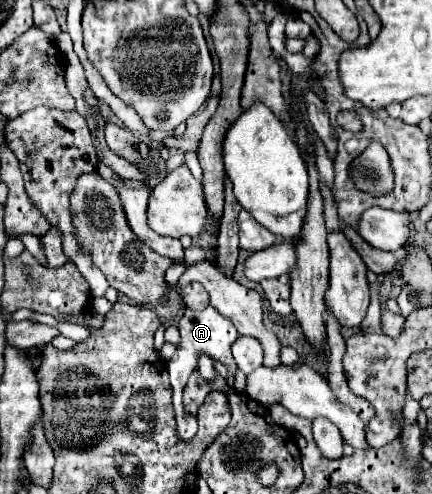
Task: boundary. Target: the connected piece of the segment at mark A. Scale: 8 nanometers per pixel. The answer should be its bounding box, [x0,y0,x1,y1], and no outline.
[167,306,238,441]

